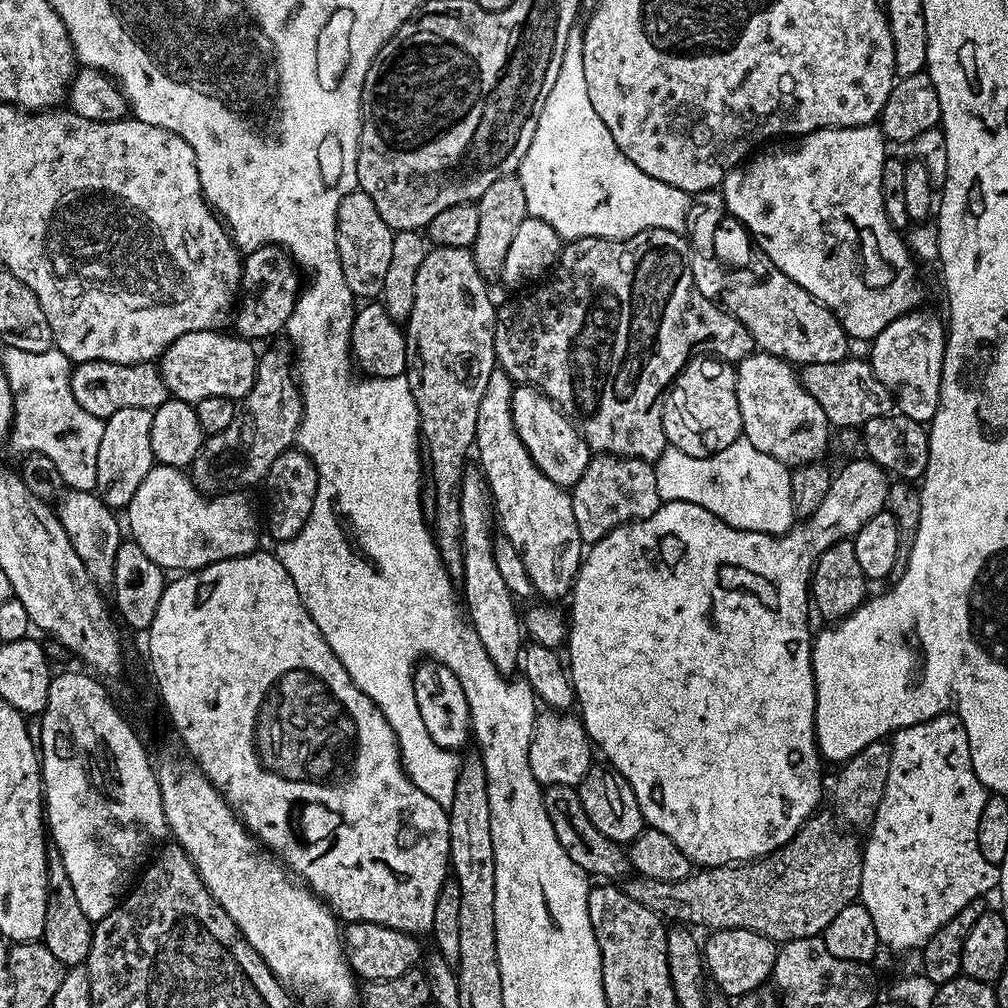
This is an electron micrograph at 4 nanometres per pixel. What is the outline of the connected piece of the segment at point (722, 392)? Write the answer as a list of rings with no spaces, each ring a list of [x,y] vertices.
[[[696,354],[676,375],[660,409],[669,445],[691,456],[713,456],[741,439],[744,427],[738,414],[736,370],[729,361],[711,354]]]

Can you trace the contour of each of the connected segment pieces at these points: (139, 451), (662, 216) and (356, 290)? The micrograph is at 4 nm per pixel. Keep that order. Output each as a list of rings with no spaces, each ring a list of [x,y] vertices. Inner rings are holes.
[[[127,408],[104,420],[102,446],[98,446],[98,474],[95,491],[107,508],[124,510],[134,498],[147,472],[154,467],[150,450],[150,422],[152,409]]]
[[[583,27],[572,28],[570,38],[566,38],[558,78],[554,78],[554,87],[546,98],[546,106],[542,106],[542,114],[538,114],[538,130],[534,130],[530,150],[526,150],[518,169],[522,190],[526,194],[528,216],[546,222],[546,226],[554,226],[564,242],[578,238],[629,240],[634,234],[642,234],[642,230],[655,228],[683,233],[688,226],[689,193],[666,186],[666,182],[658,182],[658,178],[650,178],[650,174],[642,174],[642,170],[618,150],[614,138],[610,138],[610,130],[606,130],[602,118],[598,118],[594,106],[590,106],[586,66],[582,62],[583,45]]]
[[[357,190],[346,194],[346,198],[338,202],[336,215],[338,258],[342,262],[346,286],[350,286],[353,297],[368,302],[383,293],[386,270],[390,270],[393,235],[394,229],[386,226],[386,222],[382,222],[382,214],[378,214],[378,206],[374,206],[370,194]]]

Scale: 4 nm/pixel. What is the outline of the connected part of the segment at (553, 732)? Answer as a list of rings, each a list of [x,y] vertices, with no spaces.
[[[544,710],[537,715],[530,738],[530,770],[541,786],[571,784],[579,786],[594,763],[594,745],[588,739],[579,715],[564,710]]]

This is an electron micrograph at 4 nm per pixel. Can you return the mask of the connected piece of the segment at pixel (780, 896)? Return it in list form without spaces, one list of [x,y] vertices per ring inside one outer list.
[[[824,810],[817,811],[796,831],[790,842],[770,854],[759,856],[757,860],[723,864],[717,868],[700,868],[673,884],[632,874],[623,881],[623,890],[627,896],[634,898],[634,902],[642,902],[646,910],[654,910],[654,914],[665,921],[675,922],[680,926],[708,928],[707,930],[754,930],[774,942],[820,936],[826,926],[834,922],[838,910],[857,903],[862,886],[864,854],[861,841],[856,841],[851,836],[853,833],[845,830],[841,821],[835,815],[832,816],[827,816]]]

